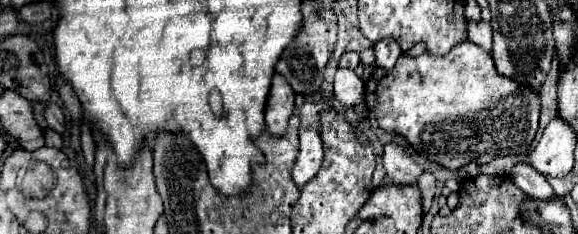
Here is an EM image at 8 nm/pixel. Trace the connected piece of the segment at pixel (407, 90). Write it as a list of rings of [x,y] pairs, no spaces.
[[[463,41],[443,57],[423,53],[411,59],[417,69],[403,69],[403,59],[407,59],[407,55],[401,55],[395,67],[389,71],[375,69],[365,83],[365,103],[377,115],[381,129],[397,131],[415,147],[419,155],[453,171],[471,161],[487,163],[495,157],[527,153],[539,125],[541,97],[535,89],[525,89],[513,79],[501,77],[489,51],[471,41]]]

